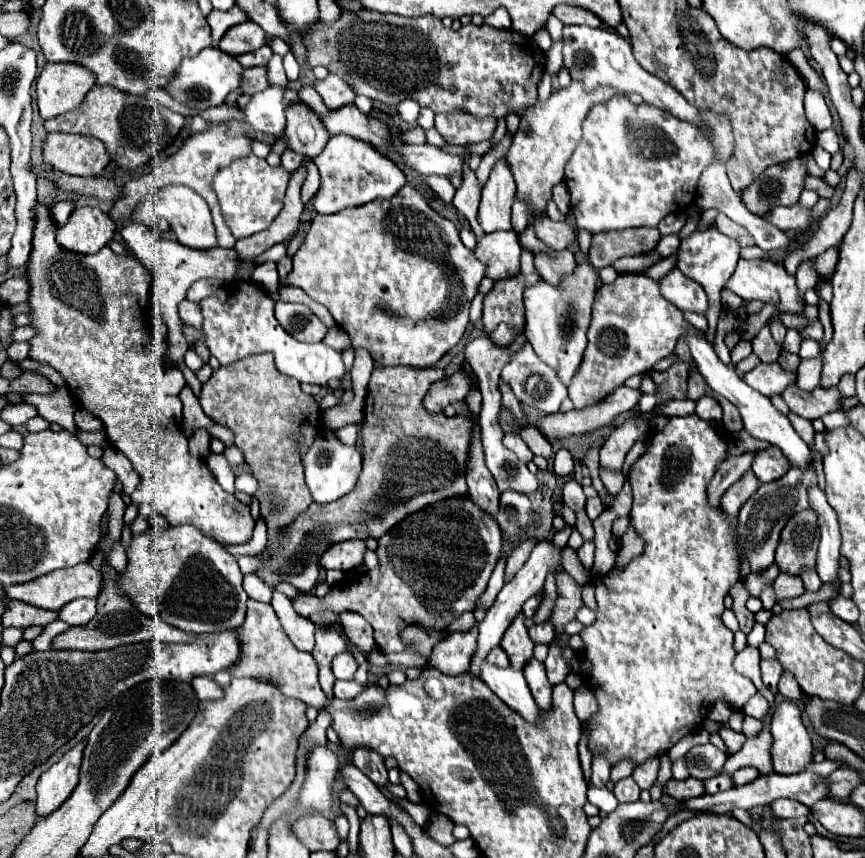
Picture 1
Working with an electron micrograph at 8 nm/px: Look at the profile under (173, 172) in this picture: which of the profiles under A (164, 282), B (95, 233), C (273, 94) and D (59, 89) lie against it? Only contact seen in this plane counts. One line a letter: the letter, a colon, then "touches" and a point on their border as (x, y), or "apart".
A: touches (225, 247)
B: apart
C: touches (233, 135)
D: apart

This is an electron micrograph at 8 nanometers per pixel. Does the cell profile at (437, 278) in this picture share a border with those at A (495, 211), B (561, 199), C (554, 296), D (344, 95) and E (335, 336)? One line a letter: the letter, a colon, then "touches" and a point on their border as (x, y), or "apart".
A: apart
B: apart
C: apart
D: apart
E: touches (346, 334)

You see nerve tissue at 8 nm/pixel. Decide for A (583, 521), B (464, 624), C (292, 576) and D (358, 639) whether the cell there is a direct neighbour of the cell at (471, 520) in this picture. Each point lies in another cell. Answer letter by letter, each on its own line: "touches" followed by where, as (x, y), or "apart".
A: apart
B: touches (457, 618)
C: touches (419, 510)
D: touches (366, 620)

